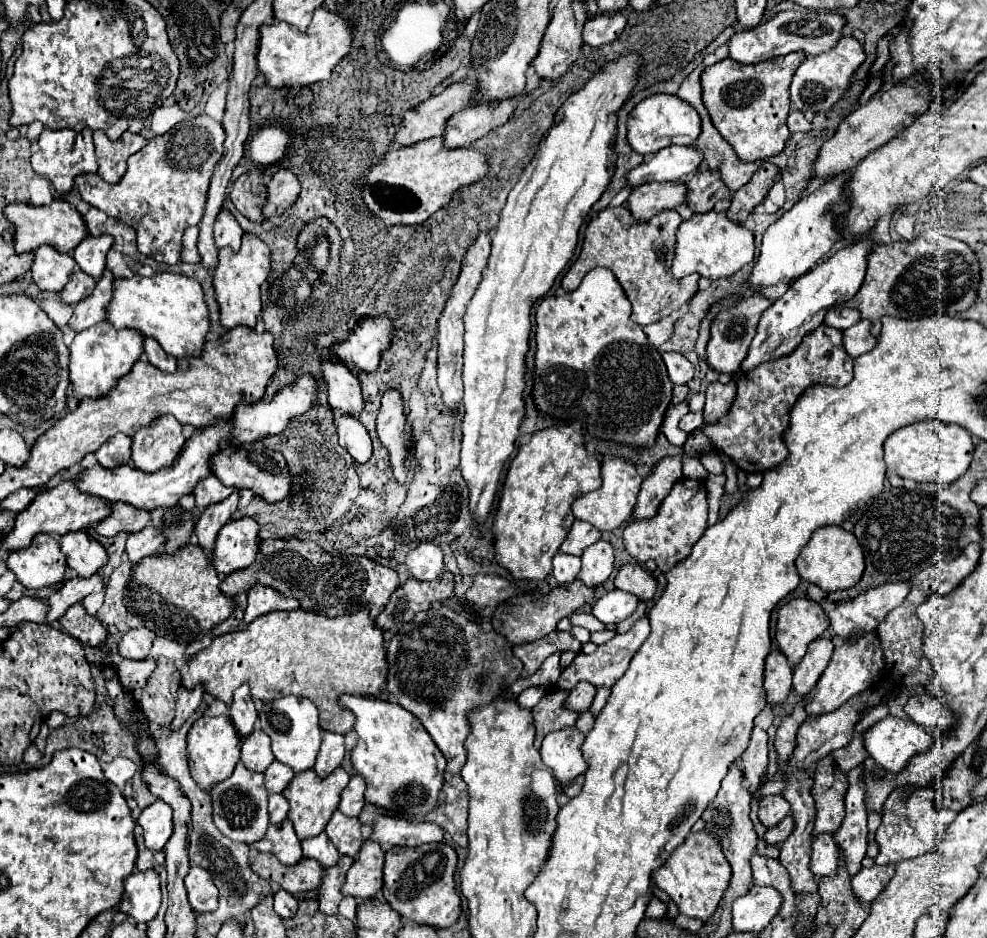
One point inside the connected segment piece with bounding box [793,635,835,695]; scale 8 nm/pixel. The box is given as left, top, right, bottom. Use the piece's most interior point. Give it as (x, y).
(805, 675)

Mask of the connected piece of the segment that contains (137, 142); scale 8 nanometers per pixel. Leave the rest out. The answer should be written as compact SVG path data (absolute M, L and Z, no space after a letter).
M93 131L93 139L99 161L97 175L103 177L107 183L117 183L125 173L127 159L147 145L145 137L131 131L125 131L117 143L109 141L103 131Z

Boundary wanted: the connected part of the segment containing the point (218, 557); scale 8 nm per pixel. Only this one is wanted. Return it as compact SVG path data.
M253 517L229 521L217 535L213 567L219 573L235 573L247 569L259 551L259 523Z

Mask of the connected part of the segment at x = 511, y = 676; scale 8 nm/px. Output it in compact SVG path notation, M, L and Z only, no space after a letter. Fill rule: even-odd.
M441 603L417 613L415 621L401 627L387 647L387 659L387 691L397 695L401 707L411 711L423 723L431 739L447 757L445 785L441 791L443 801L427 815L427 821L437 823L457 845L467 847L469 793L461 779L461 767L465 765L463 741L469 733L467 713L497 697L503 685L511 685L521 675L523 663L513 655L511 643L503 635L497 635L489 621L467 621Z

